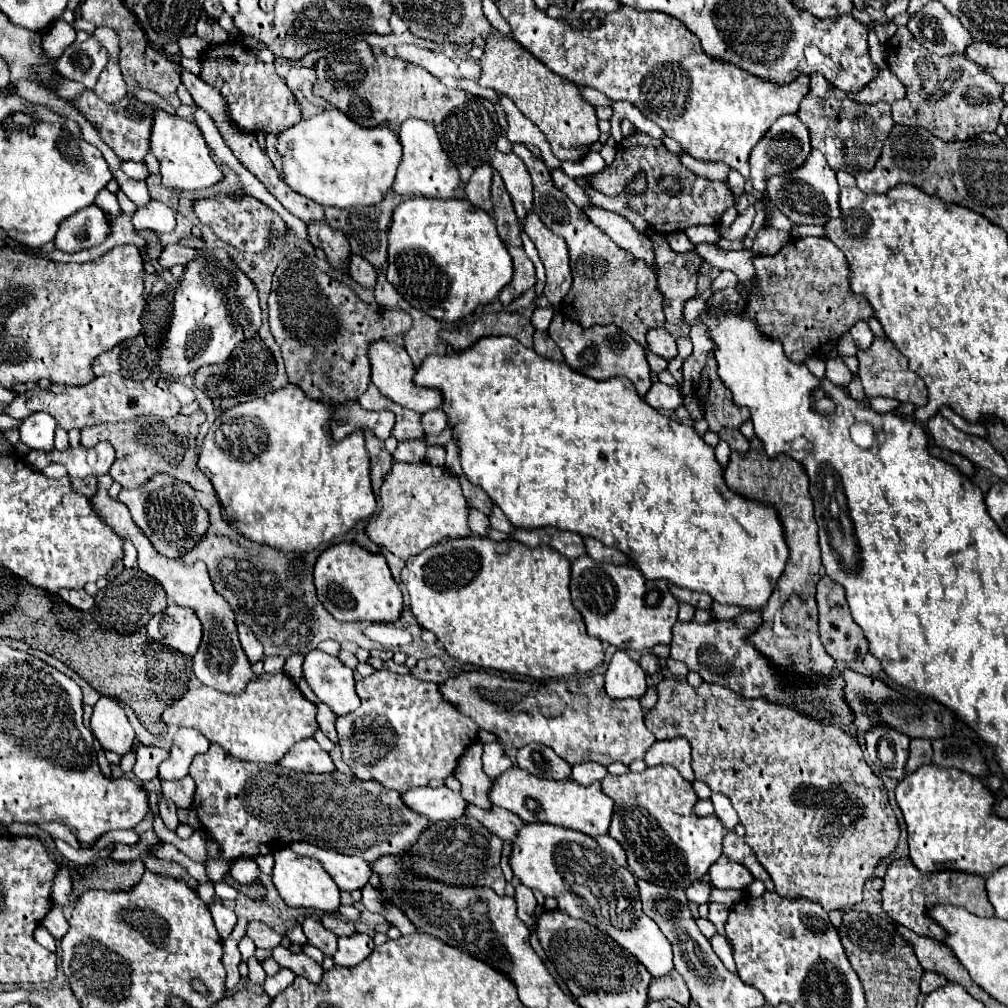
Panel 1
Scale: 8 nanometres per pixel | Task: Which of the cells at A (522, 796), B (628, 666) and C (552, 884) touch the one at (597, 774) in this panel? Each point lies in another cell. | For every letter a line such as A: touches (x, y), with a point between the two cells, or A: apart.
A: touches (581, 783)
B: apart
C: apart

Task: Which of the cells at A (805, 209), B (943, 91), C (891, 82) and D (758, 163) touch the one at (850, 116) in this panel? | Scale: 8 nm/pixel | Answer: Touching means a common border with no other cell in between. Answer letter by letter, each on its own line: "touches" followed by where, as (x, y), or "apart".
A: touches (825, 158)
B: touches (891, 114)
C: touches (866, 103)
D: touches (805, 127)

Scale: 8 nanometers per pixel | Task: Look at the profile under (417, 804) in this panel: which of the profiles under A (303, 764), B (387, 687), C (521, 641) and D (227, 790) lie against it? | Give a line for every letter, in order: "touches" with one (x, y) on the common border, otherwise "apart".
A: apart
B: touches (413, 788)
C: apart
D: touches (415, 811)

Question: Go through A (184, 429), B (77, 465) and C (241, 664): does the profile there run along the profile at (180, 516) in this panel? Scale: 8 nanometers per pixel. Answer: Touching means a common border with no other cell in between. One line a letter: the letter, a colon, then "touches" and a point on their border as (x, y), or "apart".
A: touches (163, 473)
B: apart
C: touches (144, 533)

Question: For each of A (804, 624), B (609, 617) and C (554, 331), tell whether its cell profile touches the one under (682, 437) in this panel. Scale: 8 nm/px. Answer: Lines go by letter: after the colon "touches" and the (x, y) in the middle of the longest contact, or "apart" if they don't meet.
A: touches (780, 522)
B: touches (648, 577)
C: touches (603, 379)

